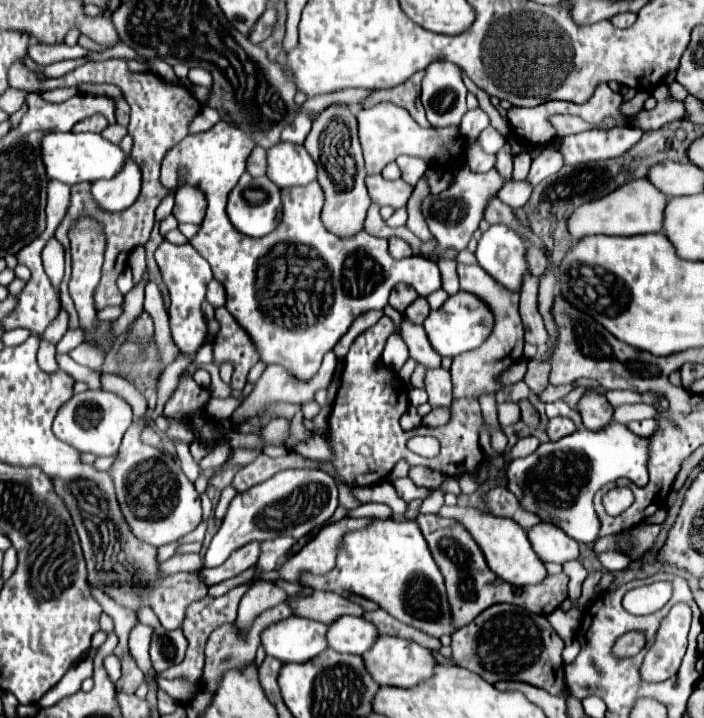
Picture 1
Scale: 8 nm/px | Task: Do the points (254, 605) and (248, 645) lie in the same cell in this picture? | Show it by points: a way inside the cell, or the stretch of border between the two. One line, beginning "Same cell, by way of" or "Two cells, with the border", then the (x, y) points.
Two cells, with the border (233, 622), (237, 632), (240, 632), (241, 636), (245, 636), (252, 628), (253, 622), (264, 611), (276, 607), (280, 603), (287, 602)

